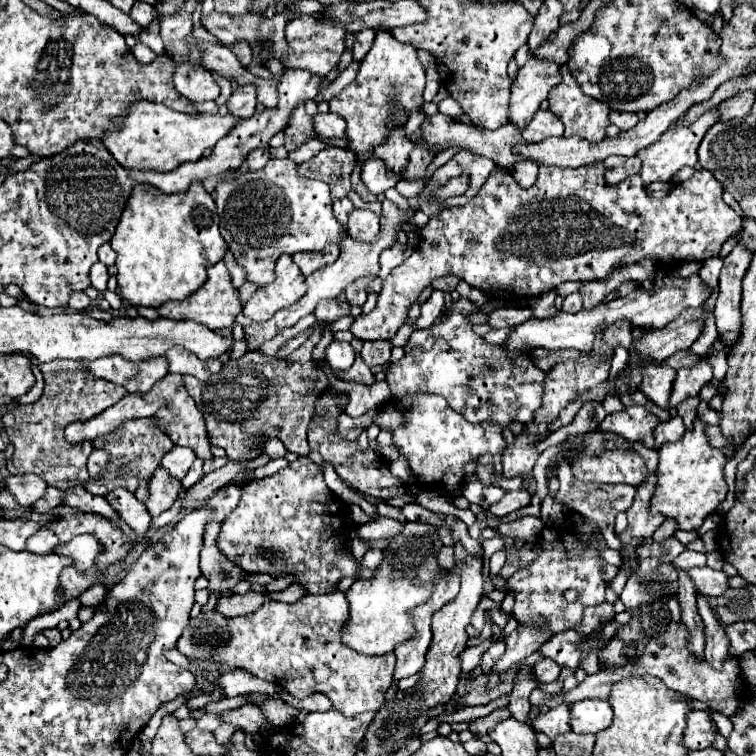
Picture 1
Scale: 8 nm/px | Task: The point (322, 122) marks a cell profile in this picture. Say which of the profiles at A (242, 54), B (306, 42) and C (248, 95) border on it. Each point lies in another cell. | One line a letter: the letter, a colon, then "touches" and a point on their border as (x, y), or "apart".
A: apart
B: apart
C: apart

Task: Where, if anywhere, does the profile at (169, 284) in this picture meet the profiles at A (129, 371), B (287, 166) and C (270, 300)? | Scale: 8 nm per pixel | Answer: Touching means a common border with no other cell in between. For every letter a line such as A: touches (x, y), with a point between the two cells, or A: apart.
A: apart
B: touches (218, 225)
C: apart

